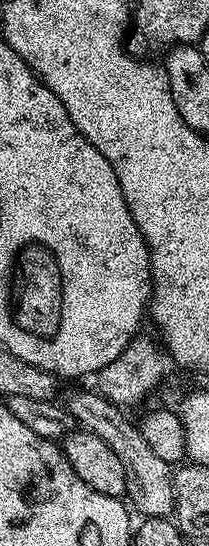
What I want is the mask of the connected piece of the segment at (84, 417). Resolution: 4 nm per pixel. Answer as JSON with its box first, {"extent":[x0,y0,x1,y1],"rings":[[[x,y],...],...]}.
{"extent":[65,390,175,518],"rings":[[[96,390],[73,393],[65,400],[65,407],[82,431],[97,434],[97,438],[105,438],[105,442],[112,447],[113,454],[121,460],[121,466],[125,471],[124,495],[132,509],[145,518],[170,517],[175,507],[172,467],[150,449],[149,442],[145,441],[145,436],[141,434],[138,425],[127,420],[122,413],[124,412],[122,407],[105,399],[102,393]]]}

